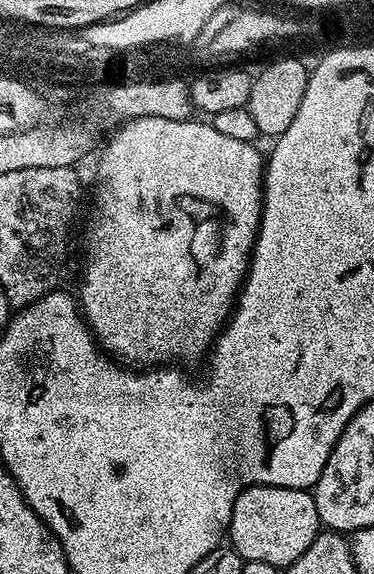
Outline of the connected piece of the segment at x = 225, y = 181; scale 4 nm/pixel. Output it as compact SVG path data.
M134 117L125 120L121 124L124 126L109 139L108 146L100 153L100 222L96 229L88 233L88 262L84 265L84 278L80 281L78 304L101 350L109 357L132 367L160 367L165 363L179 362L176 361L179 357L184 361L196 361L211 350L213 341L232 316L240 287L248 274L252 245L260 229L265 158L262 153L260 157L255 144L230 139L219 131L214 131L214 127L207 120L196 120L175 121L157 117Z

